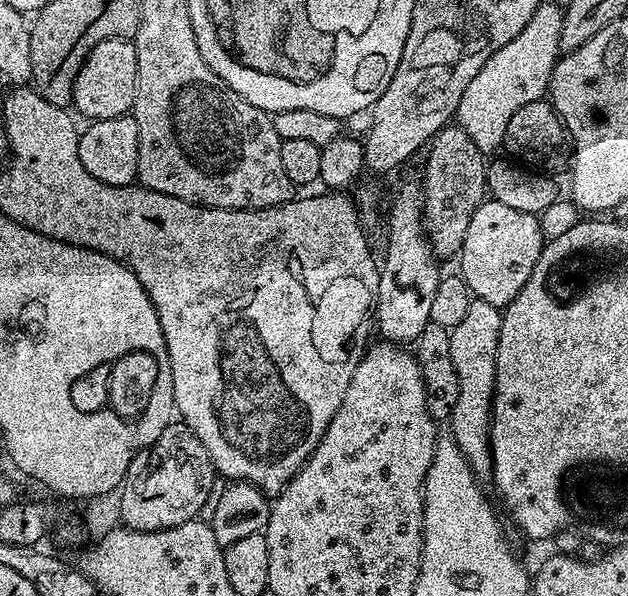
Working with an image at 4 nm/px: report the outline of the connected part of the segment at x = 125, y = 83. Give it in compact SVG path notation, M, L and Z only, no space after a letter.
M107 39L94 45L94 49L86 57L72 86L71 106L77 107L88 121L129 114L134 105L137 81L138 57L135 42L126 39Z

